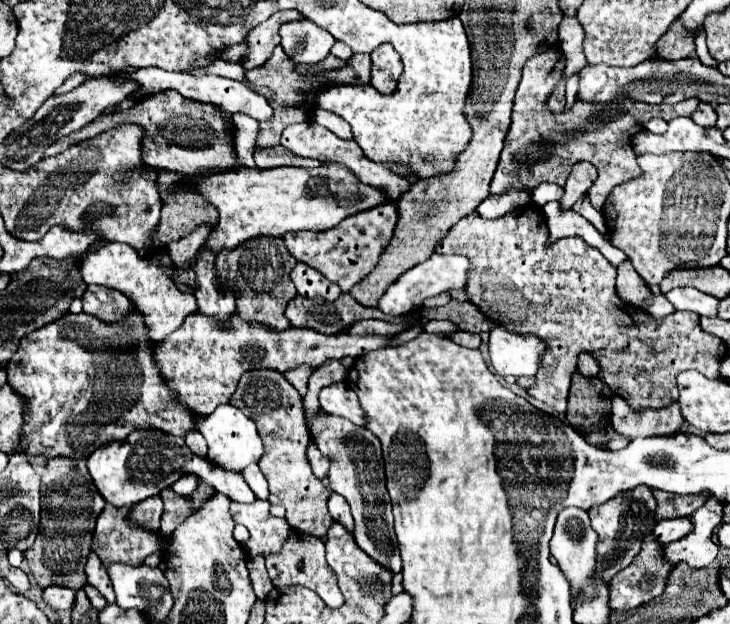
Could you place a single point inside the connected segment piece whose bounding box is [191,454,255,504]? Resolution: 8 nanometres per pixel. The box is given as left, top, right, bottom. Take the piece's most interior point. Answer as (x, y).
(231, 484)

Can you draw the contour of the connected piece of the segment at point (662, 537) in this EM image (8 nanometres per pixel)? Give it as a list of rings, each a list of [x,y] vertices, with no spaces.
[[[689,518],[661,520],[653,528],[653,538],[661,544],[669,544],[669,542],[677,542],[677,540],[685,538],[687,534],[691,534],[691,530],[693,530],[693,524]]]

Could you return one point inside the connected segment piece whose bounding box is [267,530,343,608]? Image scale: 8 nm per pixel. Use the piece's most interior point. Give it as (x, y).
(302, 561)

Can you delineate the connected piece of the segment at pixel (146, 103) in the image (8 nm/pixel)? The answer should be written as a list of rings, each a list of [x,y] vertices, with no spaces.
[[[165,90],[155,96],[147,96],[135,102],[133,108],[127,112],[113,112],[113,114],[101,114],[85,128],[73,132],[71,136],[65,136],[63,140],[57,140],[51,144],[43,158],[51,158],[67,150],[69,146],[79,144],[81,140],[95,138],[99,132],[117,128],[119,124],[137,124],[143,128],[143,162],[151,168],[163,168],[163,170],[175,170],[183,174],[195,174],[199,170],[213,170],[213,168],[237,168],[237,154],[235,148],[225,136],[225,122],[219,114],[219,110],[211,104],[195,102],[183,98],[175,90]]]

